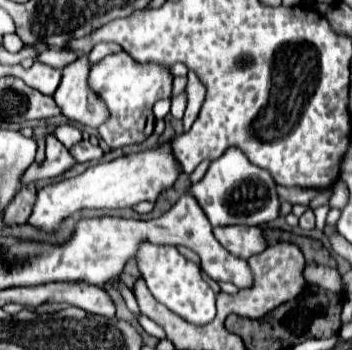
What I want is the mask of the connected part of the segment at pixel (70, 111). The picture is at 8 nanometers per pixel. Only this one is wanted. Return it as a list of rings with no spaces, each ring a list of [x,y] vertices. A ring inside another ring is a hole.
[[[85,56],[65,66],[61,84],[53,98],[67,120],[79,122],[89,128],[99,128],[105,120],[105,104],[89,90],[87,74],[89,60]]]

